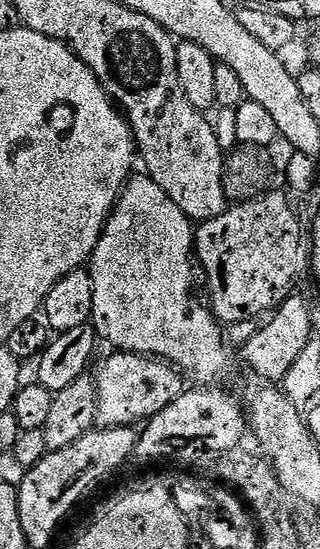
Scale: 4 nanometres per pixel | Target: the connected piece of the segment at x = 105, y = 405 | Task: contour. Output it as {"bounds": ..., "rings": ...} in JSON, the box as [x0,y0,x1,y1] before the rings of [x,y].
{"bounds":[94,352,186,427],"rings":[[[127,352],[113,355],[105,360],[94,384],[96,413],[105,427],[135,427],[136,422],[144,424],[186,390],[181,371],[171,362]]]}

